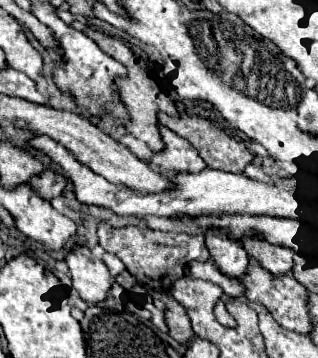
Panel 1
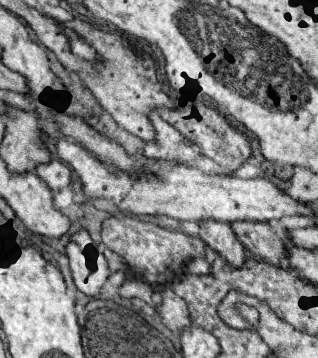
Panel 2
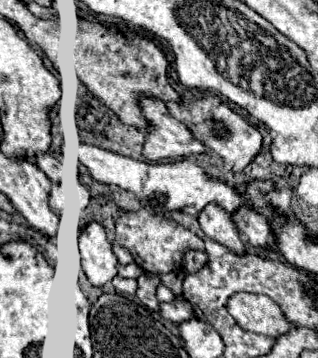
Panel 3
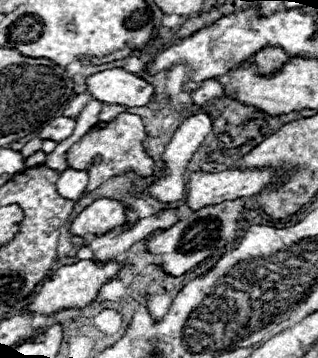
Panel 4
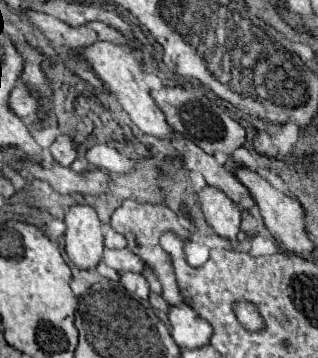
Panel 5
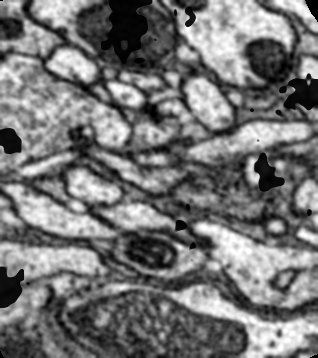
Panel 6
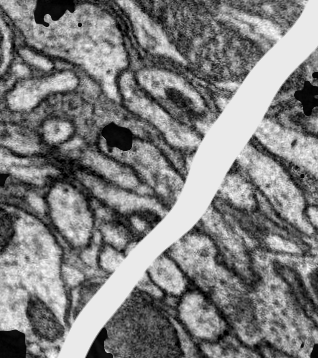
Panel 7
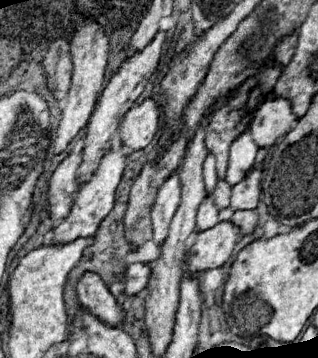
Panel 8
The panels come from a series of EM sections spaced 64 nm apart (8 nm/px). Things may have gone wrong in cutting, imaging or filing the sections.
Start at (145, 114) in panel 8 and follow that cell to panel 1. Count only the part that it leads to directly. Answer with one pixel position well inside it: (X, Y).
(231, 258)

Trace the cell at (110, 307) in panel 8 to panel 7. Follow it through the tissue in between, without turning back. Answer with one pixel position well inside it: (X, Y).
(27, 95)

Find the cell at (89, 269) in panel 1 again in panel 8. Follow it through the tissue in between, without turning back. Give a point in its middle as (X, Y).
(213, 248)

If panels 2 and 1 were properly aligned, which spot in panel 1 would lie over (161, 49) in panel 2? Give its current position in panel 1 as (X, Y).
(161, 49)

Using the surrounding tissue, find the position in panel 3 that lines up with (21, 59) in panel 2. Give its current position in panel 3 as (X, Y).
(12, 60)

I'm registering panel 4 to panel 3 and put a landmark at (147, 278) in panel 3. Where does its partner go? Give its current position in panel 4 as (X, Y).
(69, 131)

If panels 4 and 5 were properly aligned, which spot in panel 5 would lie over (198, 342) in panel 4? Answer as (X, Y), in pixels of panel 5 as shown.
(300, 91)

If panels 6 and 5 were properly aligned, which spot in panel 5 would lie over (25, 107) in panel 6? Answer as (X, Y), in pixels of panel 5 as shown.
(245, 305)

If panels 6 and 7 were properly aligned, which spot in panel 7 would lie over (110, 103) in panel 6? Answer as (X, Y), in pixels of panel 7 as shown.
(183, 275)

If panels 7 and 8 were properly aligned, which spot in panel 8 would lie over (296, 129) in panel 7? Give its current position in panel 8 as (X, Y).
(72, 74)

